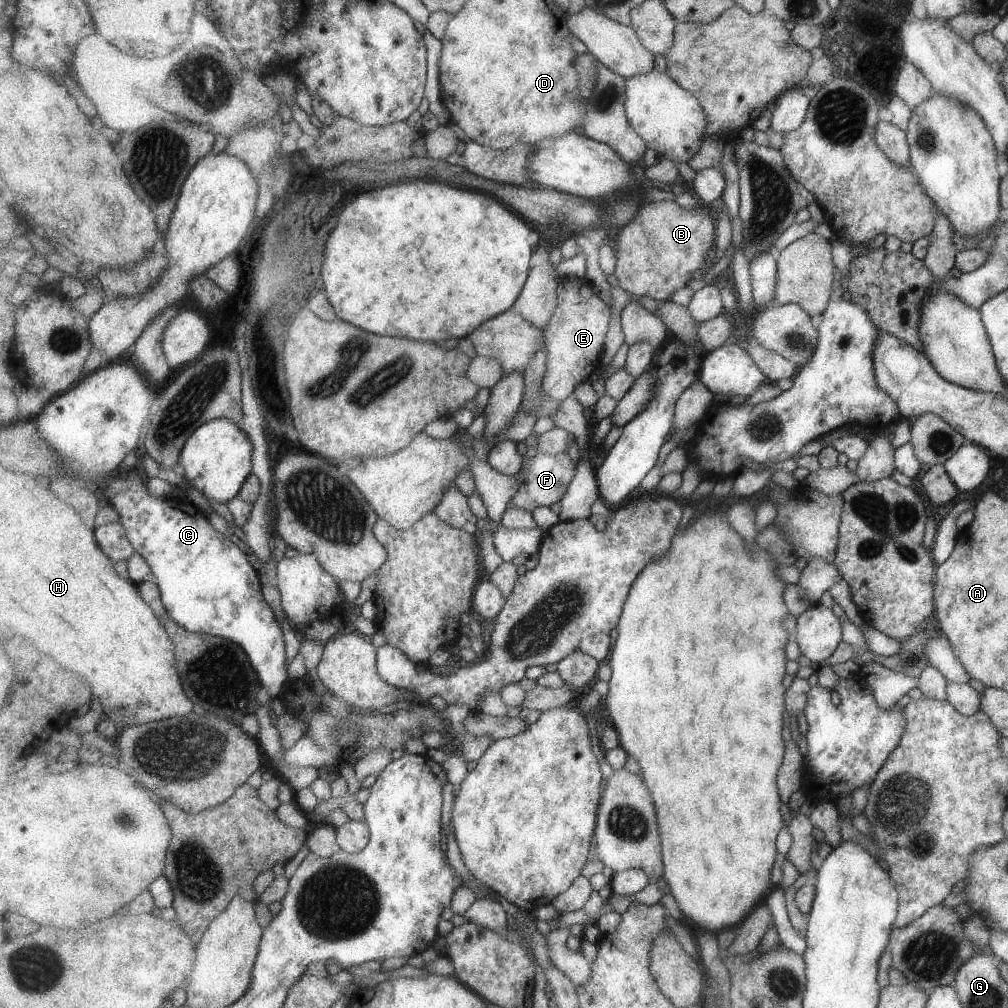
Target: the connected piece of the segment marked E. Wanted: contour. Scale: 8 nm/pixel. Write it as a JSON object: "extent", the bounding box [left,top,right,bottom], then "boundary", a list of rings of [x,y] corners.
{"extent":[542,279,611,403],"boundary":[[[586,279],[561,280],[558,299],[557,310],[546,326],[548,369],[542,383],[542,392],[553,400],[564,403],[579,384],[602,368],[601,356],[609,332],[611,308],[599,298],[599,294]]]}

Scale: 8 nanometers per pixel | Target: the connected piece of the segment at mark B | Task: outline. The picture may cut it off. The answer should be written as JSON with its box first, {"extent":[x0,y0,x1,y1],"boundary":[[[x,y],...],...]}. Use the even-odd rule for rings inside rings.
{"extent":[612,200,716,300],"boundary":[[[672,200],[648,201],[638,208],[634,218],[615,233],[618,263],[612,280],[633,297],[670,300],[675,291],[693,278],[696,270],[709,267],[707,252],[714,248],[716,232],[711,216],[703,209],[695,206],[693,210],[685,210]]]}

